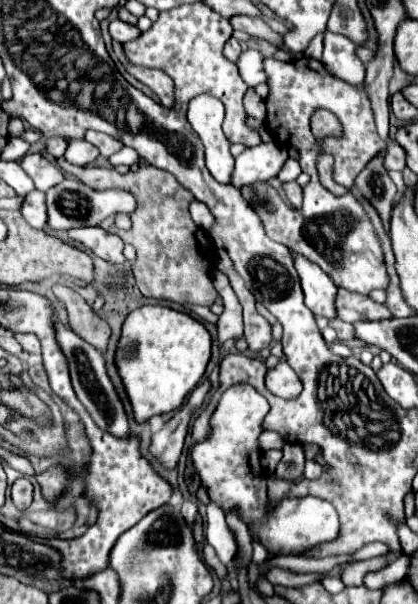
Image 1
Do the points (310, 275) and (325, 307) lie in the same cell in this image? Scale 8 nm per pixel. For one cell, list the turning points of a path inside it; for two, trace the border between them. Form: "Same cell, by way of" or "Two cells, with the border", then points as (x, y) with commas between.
Same cell, by way of (319, 291)

